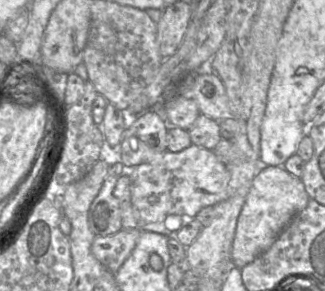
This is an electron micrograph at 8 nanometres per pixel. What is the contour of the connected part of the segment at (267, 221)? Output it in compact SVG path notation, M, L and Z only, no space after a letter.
M261 166L239 214L231 248L233 266L243 268L268 250L292 218L308 204L309 197L303 181L283 166Z

